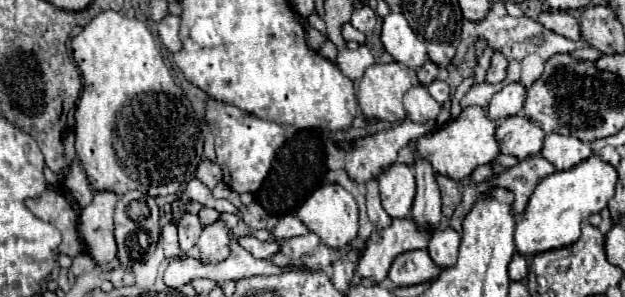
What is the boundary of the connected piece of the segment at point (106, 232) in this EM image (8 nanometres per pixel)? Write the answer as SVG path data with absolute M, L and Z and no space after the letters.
M96 192L90 206L86 206L78 216L78 230L82 232L82 240L86 240L86 254L98 266L106 266L116 258L116 242L114 242L114 206L116 194L112 192Z

